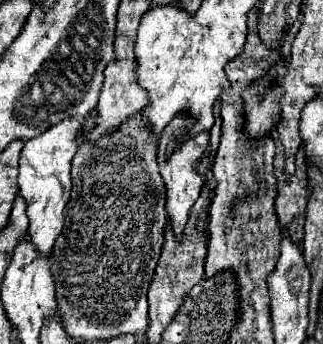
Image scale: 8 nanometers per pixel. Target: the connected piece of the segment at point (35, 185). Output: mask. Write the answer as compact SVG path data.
M66 118L64 122L58 122L56 126L48 128L38 138L32 138L24 144L20 154L20 174L18 174L18 194L26 198L28 204L28 218L30 228L28 236L36 244L36 248L42 254L50 254L56 236L60 234L64 226L64 206L70 200L70 164L78 150L78 134L82 128L82 120Z

